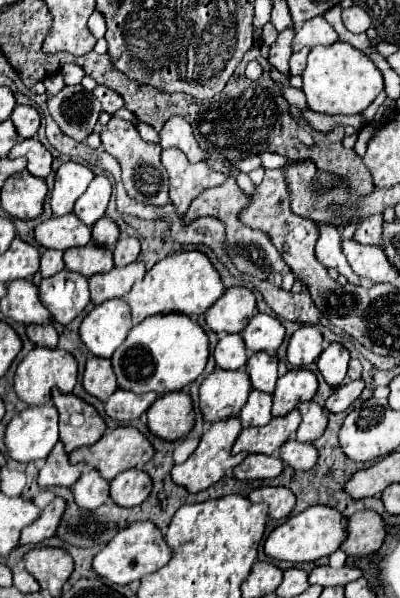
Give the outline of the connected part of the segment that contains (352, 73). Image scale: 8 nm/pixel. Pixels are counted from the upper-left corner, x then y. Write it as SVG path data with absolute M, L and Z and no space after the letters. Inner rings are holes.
M336 41L330 47L314 47L308 55L308 65L302 73L308 107L326 115L356 115L366 109L378 93L384 89L382 73L374 67L374 61L350 43Z

